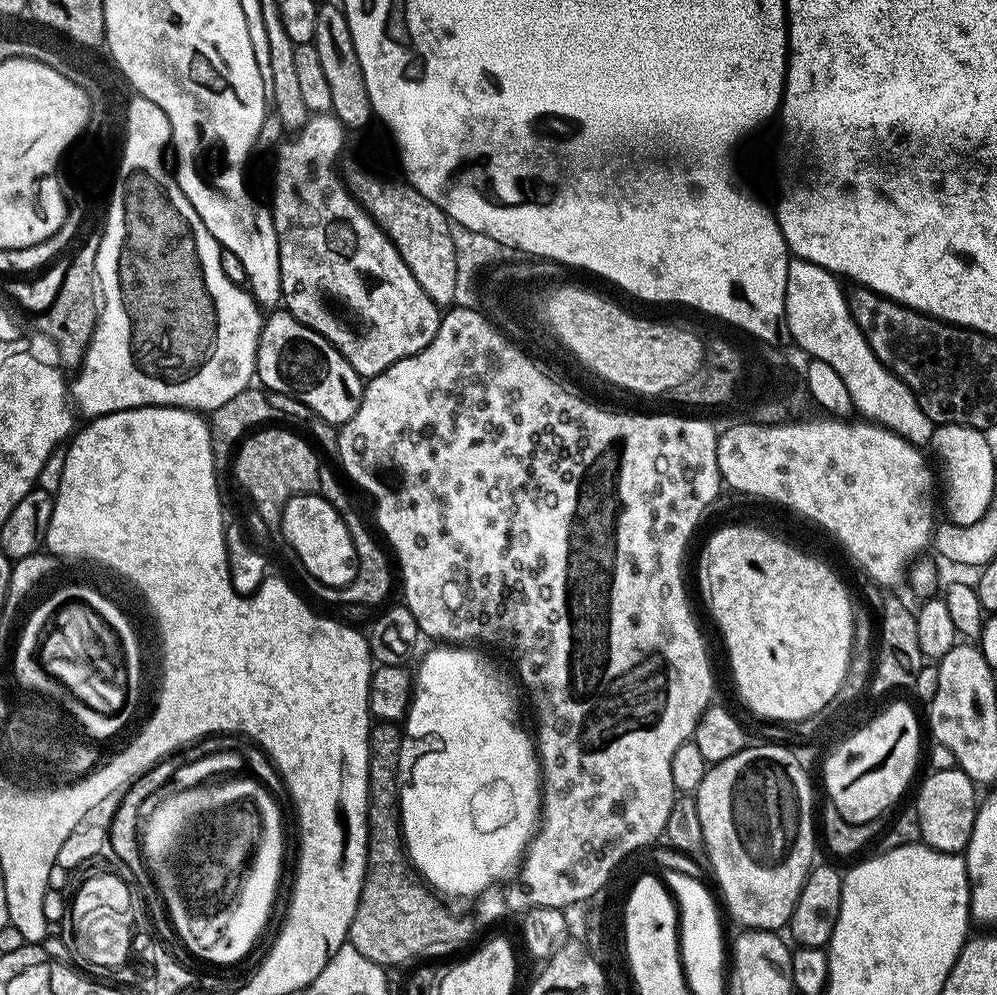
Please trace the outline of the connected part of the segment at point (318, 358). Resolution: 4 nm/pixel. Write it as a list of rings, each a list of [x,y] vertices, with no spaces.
[[[276,310],[269,316],[272,317],[269,320],[267,317],[263,321],[260,329],[260,344],[256,347],[255,375],[261,380],[259,383],[268,392],[281,392],[298,398],[303,404],[310,406],[313,416],[321,416],[333,426],[342,426],[350,418],[354,418],[360,400],[364,397],[365,386],[365,381],[356,373],[354,366],[350,366],[344,355],[329,340],[322,338],[322,334],[298,322],[287,310]]]

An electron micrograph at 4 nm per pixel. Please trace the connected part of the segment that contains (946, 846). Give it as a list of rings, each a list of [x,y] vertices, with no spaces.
[[[958,767],[932,770],[928,774],[921,782],[920,793],[914,800],[920,823],[920,840],[940,852],[963,853],[968,847],[976,821],[977,785]]]

